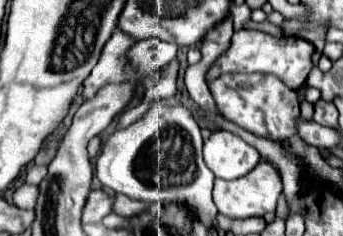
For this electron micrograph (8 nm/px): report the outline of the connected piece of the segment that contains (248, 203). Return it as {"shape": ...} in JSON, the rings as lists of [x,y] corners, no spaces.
{"shape":[[[260,162],[252,172],[248,172],[242,178],[236,180],[216,178],[214,182],[214,204],[218,212],[230,218],[250,218],[250,216],[264,216],[266,212],[276,212],[280,196],[282,196],[282,178],[278,170],[268,162]]]}

